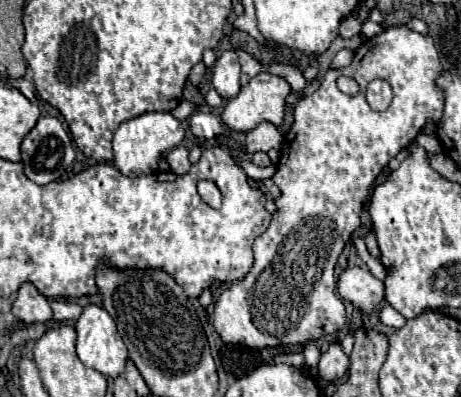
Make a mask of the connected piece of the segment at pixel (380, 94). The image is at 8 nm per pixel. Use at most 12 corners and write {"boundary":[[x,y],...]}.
{"boundary":[[385,80],[369,82],[365,96],[373,110],[385,110],[393,92]]}

